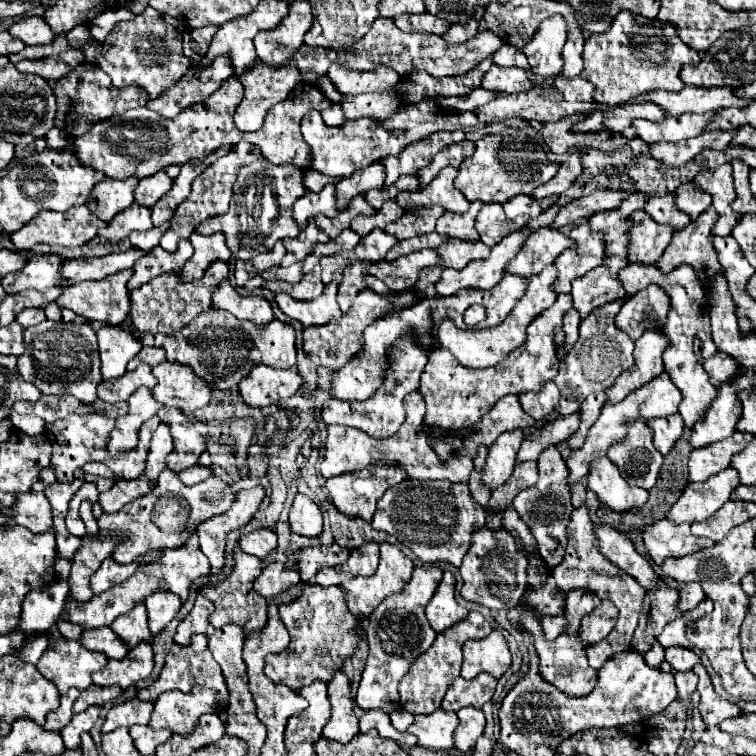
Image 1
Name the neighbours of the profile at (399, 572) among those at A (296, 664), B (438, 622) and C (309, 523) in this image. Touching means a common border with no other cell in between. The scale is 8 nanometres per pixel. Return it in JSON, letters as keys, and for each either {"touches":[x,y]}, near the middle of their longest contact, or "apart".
{"A":{"touches":[346,601]},"B":"apart","C":"apart"}

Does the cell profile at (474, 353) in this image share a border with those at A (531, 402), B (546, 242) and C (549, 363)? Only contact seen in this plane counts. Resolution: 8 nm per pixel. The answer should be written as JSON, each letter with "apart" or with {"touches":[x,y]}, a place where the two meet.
{"A":"apart","B":{"touches":[540,271]},"C":{"touches":[497,362]}}

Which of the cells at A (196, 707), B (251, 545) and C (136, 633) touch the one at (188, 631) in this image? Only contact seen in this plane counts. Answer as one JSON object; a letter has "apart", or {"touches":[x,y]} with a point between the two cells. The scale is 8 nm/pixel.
{"A":"apart","B":"apart","C":"apart"}

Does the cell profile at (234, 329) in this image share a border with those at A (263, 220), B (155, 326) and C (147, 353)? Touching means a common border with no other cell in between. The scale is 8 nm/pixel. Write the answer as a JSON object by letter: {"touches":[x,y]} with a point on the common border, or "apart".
{"A":"apart","B":{"touches":[182,326]},"C":{"touches":[160,348]}}

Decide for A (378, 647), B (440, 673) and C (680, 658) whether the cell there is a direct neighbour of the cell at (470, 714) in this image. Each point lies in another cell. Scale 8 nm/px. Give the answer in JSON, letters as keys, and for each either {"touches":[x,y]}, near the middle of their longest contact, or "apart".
{"A":"apart","B":"apart","C":"apart"}

